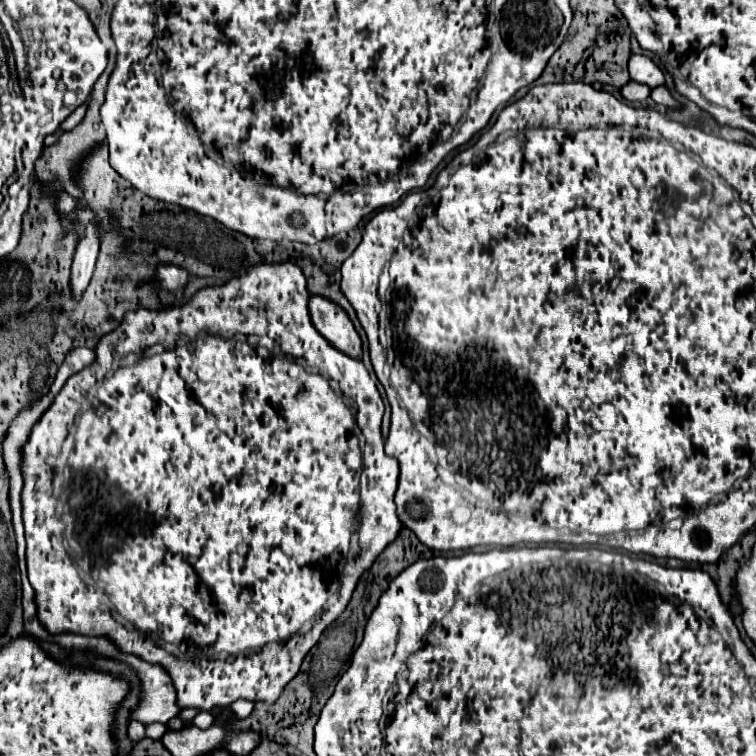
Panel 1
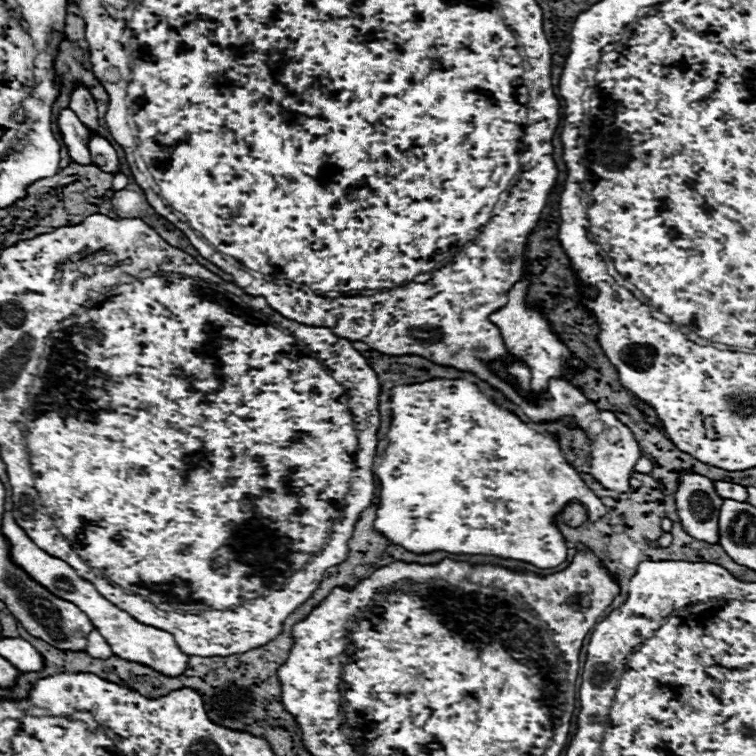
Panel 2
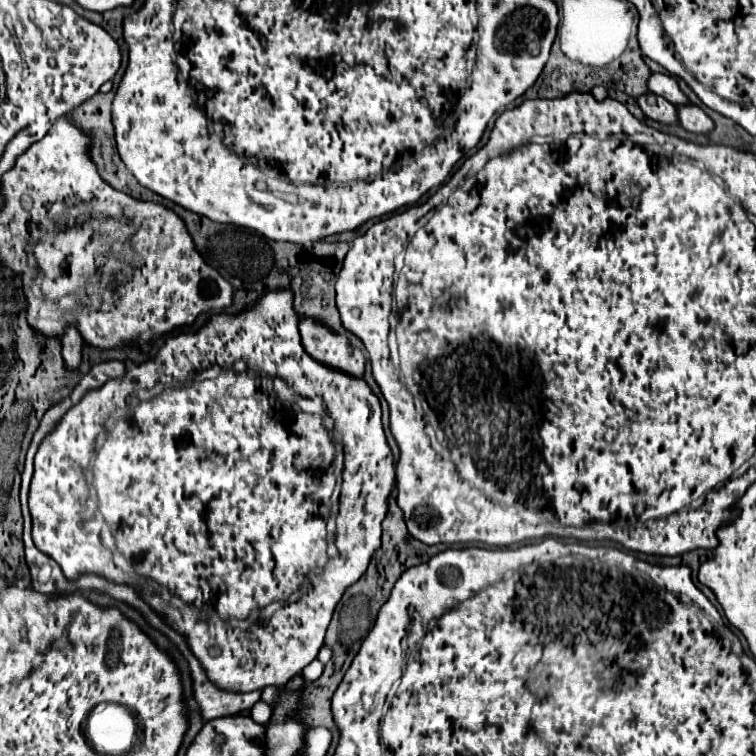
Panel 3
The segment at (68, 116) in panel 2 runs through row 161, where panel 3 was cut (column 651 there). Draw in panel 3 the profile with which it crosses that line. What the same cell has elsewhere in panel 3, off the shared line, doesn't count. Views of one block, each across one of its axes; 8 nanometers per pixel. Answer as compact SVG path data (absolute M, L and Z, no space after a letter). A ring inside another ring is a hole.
M650 74L648 78L648 90L666 98L672 104L688 104L688 98L682 94L682 90L678 88L676 78L666 76L666 74Z

